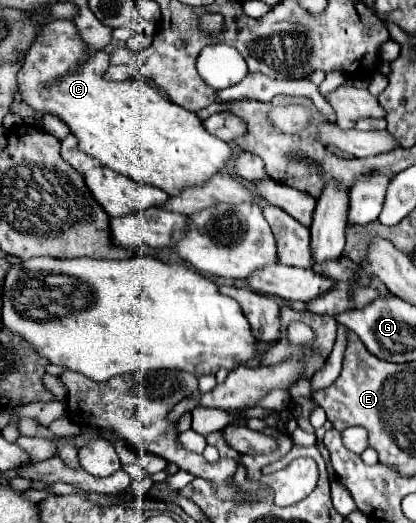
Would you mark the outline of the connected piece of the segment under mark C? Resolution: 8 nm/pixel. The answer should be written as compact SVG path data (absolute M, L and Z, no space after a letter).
M53 20L41 28L37 40L31 44L25 64L17 74L17 92L35 112L53 114L63 120L71 128L71 134L77 138L79 148L85 154L97 158L101 164L123 176L147 186L157 186L171 196L179 194L187 186L205 184L205 180L225 168L225 164L233 158L229 144L211 136L195 112L173 104L149 82L135 78L123 82L107 80L105 74L109 66L109 54L103 50L91 52L89 44L85 44L71 20Z

